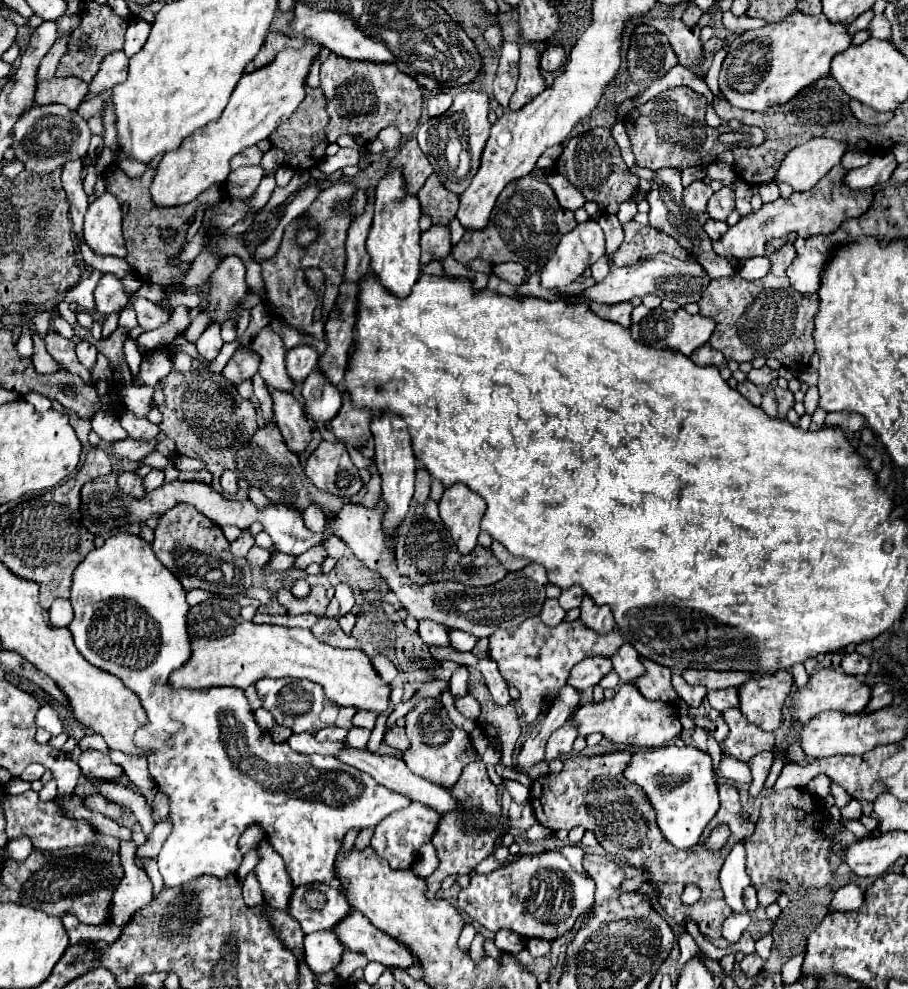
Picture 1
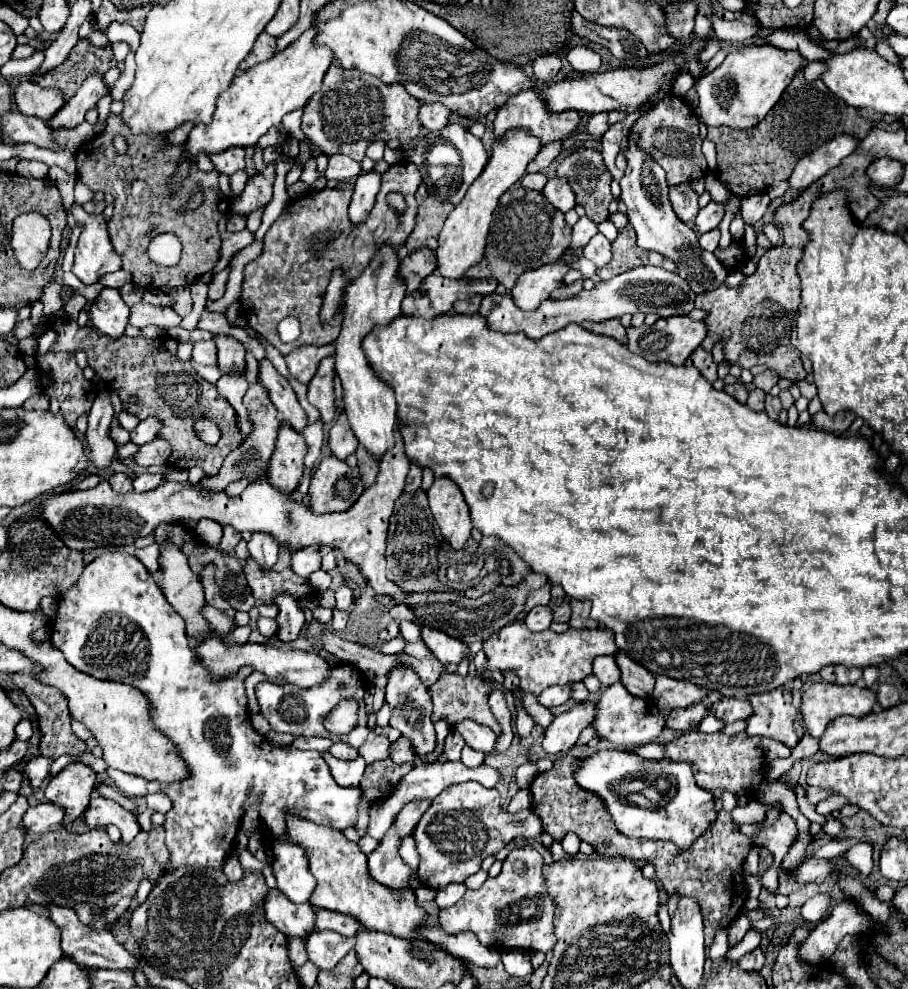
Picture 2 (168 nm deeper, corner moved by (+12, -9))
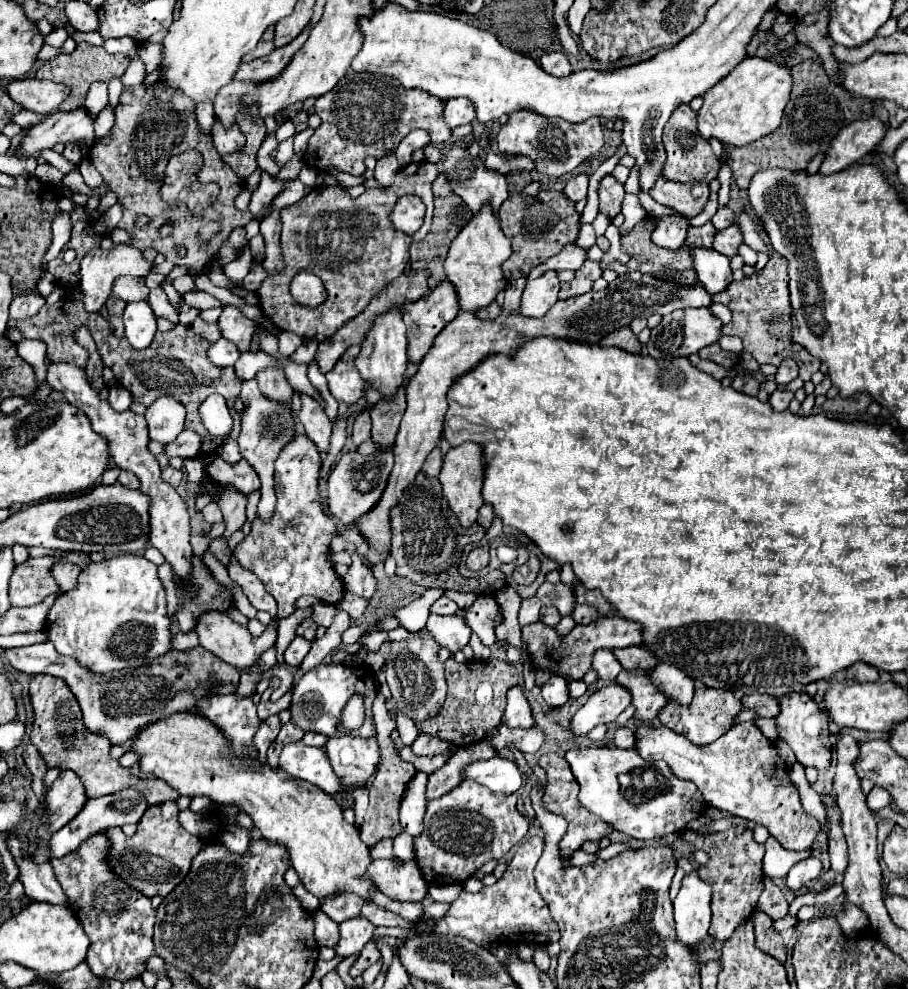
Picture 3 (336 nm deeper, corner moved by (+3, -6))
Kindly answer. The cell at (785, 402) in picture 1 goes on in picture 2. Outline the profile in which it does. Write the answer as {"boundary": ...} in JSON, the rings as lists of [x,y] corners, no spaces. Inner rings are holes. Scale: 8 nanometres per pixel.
{"boundary":[[[770,393],[766,395],[766,413],[770,419],[778,419],[778,413],[782,411],[782,405],[780,405],[780,399],[778,397],[772,397]]]}

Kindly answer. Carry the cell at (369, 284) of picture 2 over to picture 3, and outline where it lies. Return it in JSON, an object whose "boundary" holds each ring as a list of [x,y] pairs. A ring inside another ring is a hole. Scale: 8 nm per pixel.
{"boundary":[[[399,308],[381,314],[381,318],[377,318],[377,322],[373,324],[373,330],[369,332],[369,338],[365,338],[365,342],[361,344],[361,354],[355,360],[357,370],[367,382],[371,382],[373,388],[379,388],[385,398],[391,398],[403,386],[403,374],[407,368],[405,346],[405,324],[401,320]]]}

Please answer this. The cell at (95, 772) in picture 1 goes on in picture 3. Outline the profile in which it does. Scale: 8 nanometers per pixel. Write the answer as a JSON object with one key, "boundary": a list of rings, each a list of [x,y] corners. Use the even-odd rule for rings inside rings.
{"boundary":[[[61,772],[59,778],[45,788],[45,826],[49,832],[61,830],[87,802],[85,788],[81,786],[81,780],[77,774]]]}

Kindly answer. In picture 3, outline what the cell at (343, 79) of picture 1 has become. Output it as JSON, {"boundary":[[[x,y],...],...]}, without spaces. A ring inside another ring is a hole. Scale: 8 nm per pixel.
{"boundary":[[[351,70],[329,94],[317,98],[315,114],[321,116],[321,126],[309,138],[303,160],[319,172],[339,170],[361,176],[367,170],[363,164],[367,156],[385,156],[387,150],[397,148],[411,130],[427,130],[433,144],[449,142],[451,128],[443,122],[443,106],[445,102],[441,98],[425,94],[423,90],[407,90],[395,78]]]}

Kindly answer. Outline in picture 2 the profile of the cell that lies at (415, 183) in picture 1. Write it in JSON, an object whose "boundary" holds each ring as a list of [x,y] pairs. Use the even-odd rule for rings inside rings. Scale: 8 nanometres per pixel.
{"boundary":[[[400,161],[396,165],[390,165],[390,169],[386,173],[382,173],[382,187],[380,187],[380,193],[376,195],[376,203],[368,215],[368,221],[354,227],[354,225],[340,225],[342,219],[340,219],[340,213],[342,213],[342,189],[340,187],[334,187],[334,189],[324,189],[324,191],[312,191],[300,199],[294,199],[286,205],[286,209],[280,213],[280,217],[272,223],[272,227],[268,229],[266,237],[264,237],[264,249],[262,249],[262,255],[248,263],[246,269],[244,269],[244,295],[240,299],[242,303],[242,313],[248,321],[248,325],[252,329],[256,329],[258,333],[262,333],[282,355],[290,353],[292,349],[300,347],[300,345],[328,345],[328,343],[334,343],[338,333],[340,333],[340,317],[342,317],[342,309],[340,313],[332,319],[332,325],[320,325],[320,319],[318,319],[318,311],[320,311],[320,305],[322,305],[322,297],[324,297],[324,291],[326,291],[326,285],[330,281],[330,273],[334,267],[342,267],[346,271],[346,277],[350,277],[350,281],[368,265],[370,257],[376,255],[376,249],[384,243],[390,243],[392,247],[398,247],[400,243],[404,243],[408,239],[408,235],[412,233],[414,229],[414,219],[416,219],[416,199],[414,199],[414,193],[418,189],[418,185],[422,183],[422,177],[420,177],[420,171],[416,169],[414,163],[410,161]],[[388,193],[400,193],[406,201],[406,211],[402,213],[396,213],[388,201],[386,201],[386,195]],[[284,317],[296,317],[302,325],[302,335],[298,337],[296,343],[282,343],[280,337],[278,337],[278,323],[284,319]]]}

